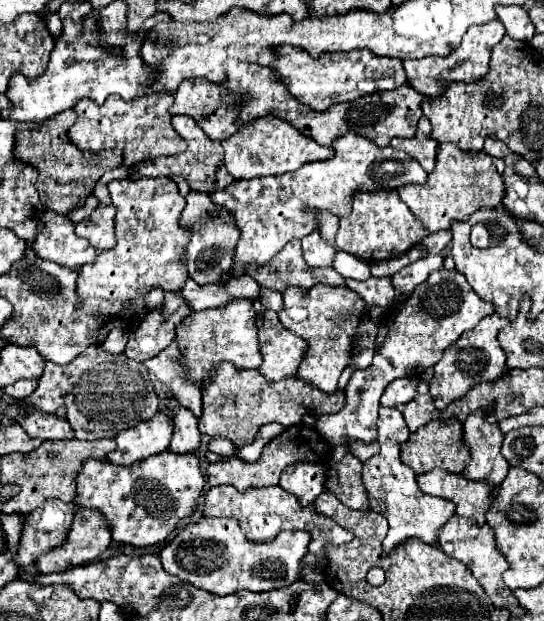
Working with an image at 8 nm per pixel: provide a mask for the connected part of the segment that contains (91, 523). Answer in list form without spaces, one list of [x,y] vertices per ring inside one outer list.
[[[78,509],[70,535],[60,549],[36,561],[40,573],[64,573],[68,567],[84,565],[100,557],[110,545],[110,523],[98,509]]]

